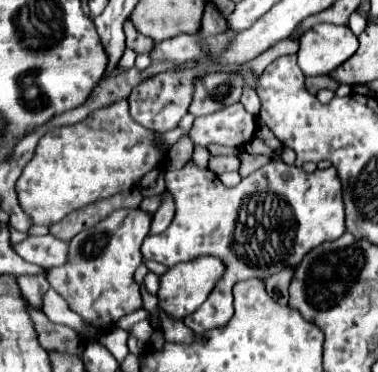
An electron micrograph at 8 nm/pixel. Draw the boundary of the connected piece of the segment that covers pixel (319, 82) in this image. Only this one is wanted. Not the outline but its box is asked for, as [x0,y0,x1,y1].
[305,77,339,95]

